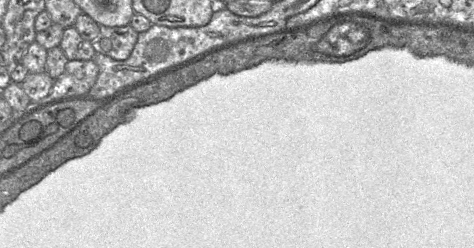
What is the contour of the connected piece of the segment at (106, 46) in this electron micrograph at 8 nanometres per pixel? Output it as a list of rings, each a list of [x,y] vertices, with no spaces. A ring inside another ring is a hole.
[[[129,25],[121,27],[99,27],[99,35],[92,43],[96,53],[114,60],[127,59],[138,39],[138,32]]]

